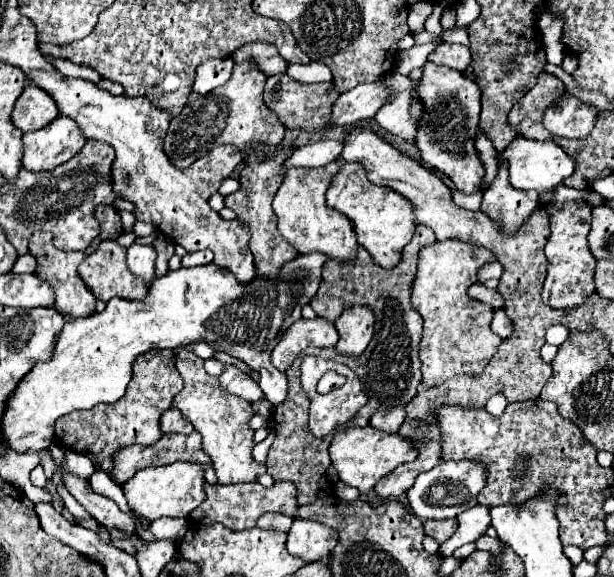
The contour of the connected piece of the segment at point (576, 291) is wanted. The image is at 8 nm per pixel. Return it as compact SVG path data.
M551 202L547 204L547 212L551 220L551 236L545 244L549 268L543 284L543 302L551 308L575 308L595 292L593 274L597 260L587 244L587 234L591 230L591 206L585 202Z

